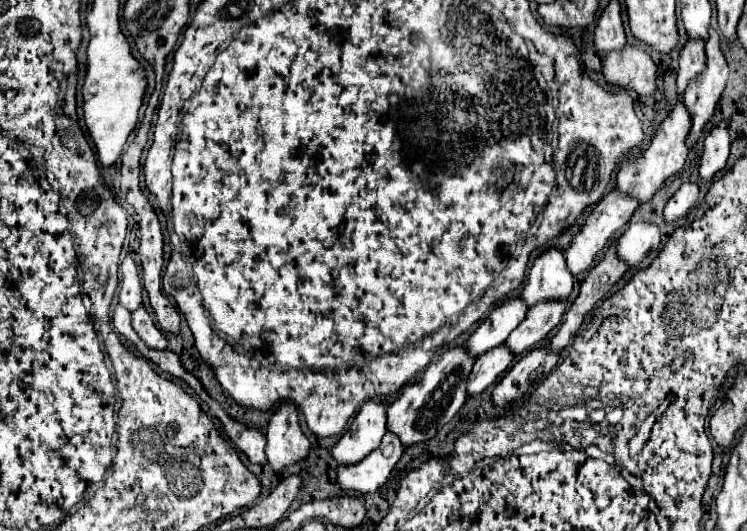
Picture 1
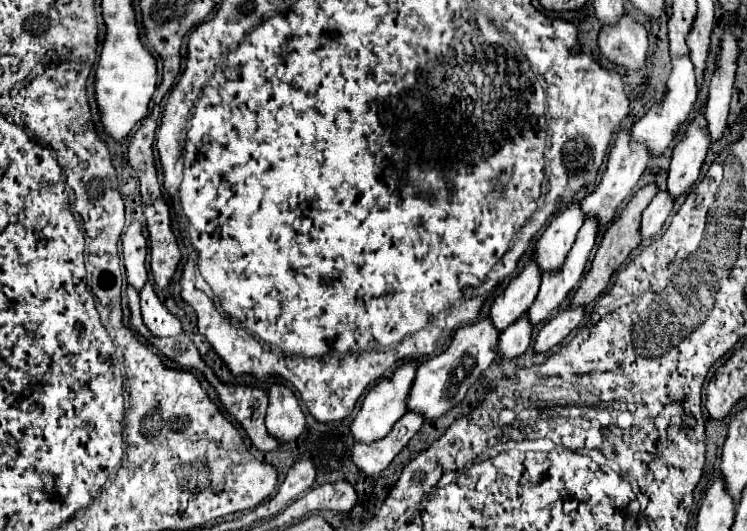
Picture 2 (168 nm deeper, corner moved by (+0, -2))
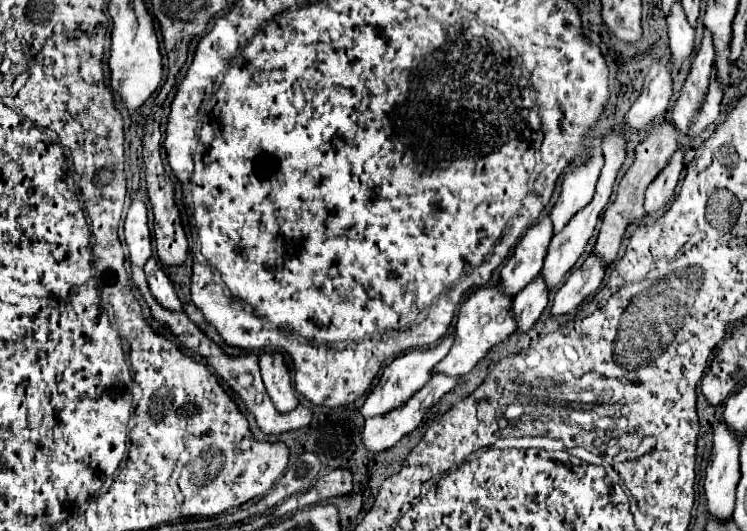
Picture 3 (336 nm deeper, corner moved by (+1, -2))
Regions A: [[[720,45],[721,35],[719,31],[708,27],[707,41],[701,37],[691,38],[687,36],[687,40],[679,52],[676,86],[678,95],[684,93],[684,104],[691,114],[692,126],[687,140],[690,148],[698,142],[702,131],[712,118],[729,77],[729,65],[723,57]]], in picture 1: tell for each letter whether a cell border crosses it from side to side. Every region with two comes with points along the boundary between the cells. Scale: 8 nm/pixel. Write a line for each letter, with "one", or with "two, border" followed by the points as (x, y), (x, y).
A: two, border (705, 41), (703, 45), (705, 68), (689, 81), (684, 92)

